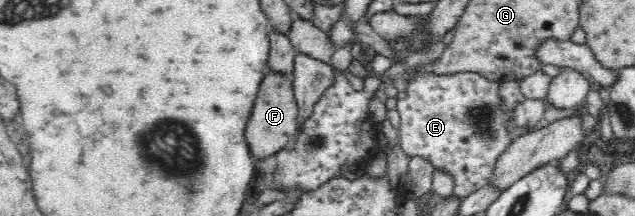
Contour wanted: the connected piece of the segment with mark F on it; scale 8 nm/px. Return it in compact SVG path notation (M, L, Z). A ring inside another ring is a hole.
M267 68L267 73L262 75L261 87L255 97L255 103L251 108L249 123L245 129L247 143L251 147L251 153L255 159L265 159L277 153L290 143L298 129L298 102L294 94L294 82L292 78L277 72L277 70Z

